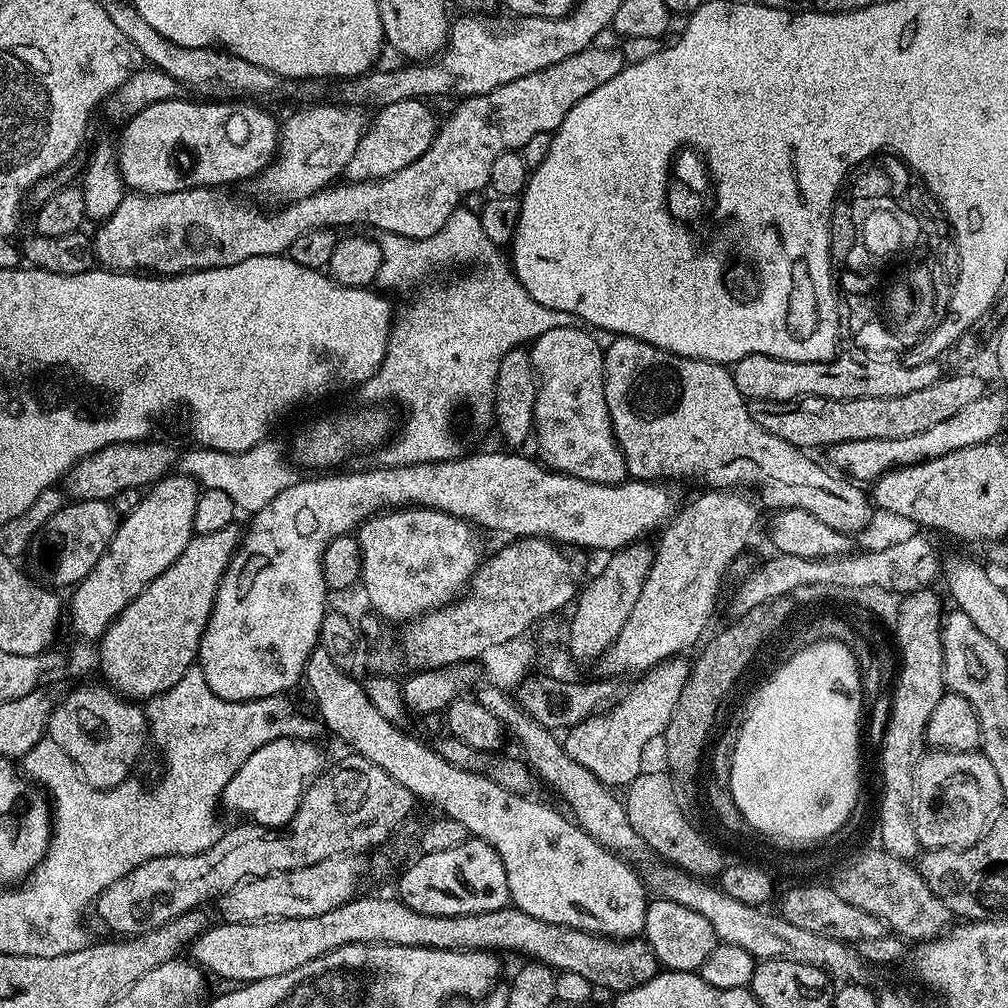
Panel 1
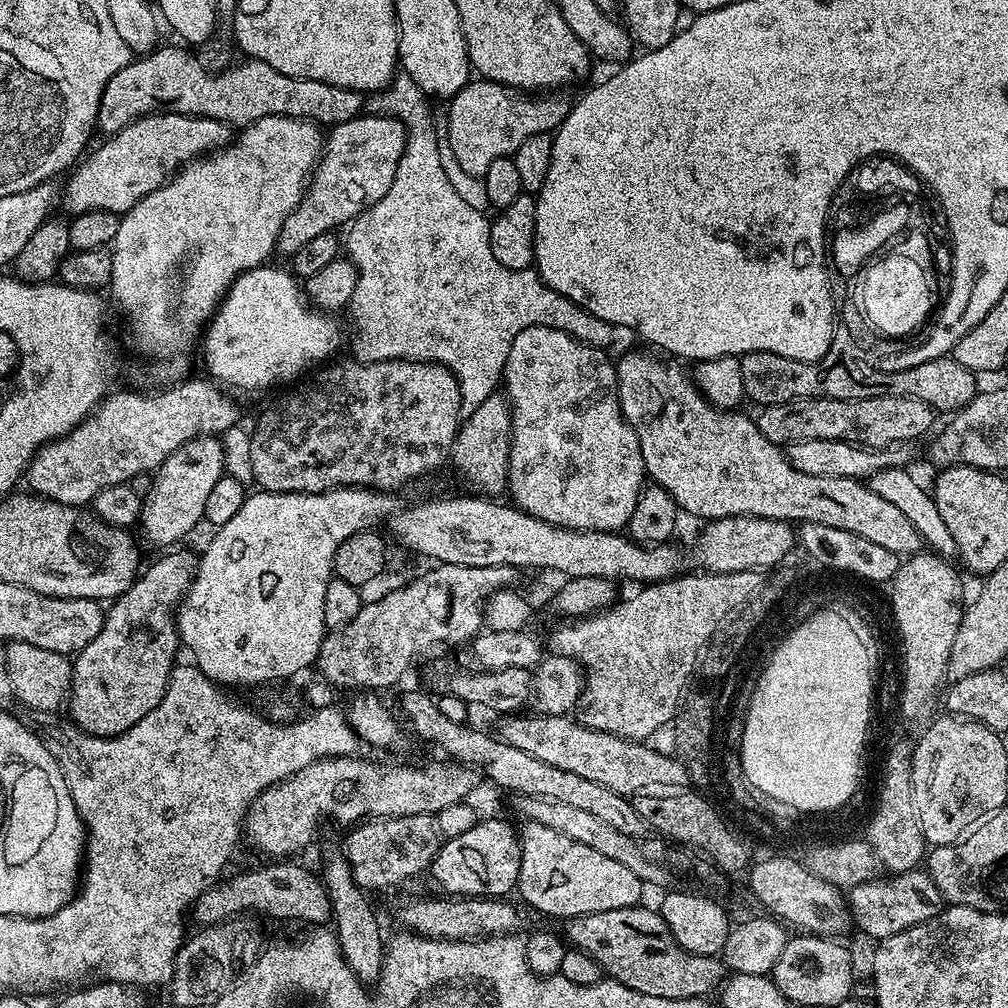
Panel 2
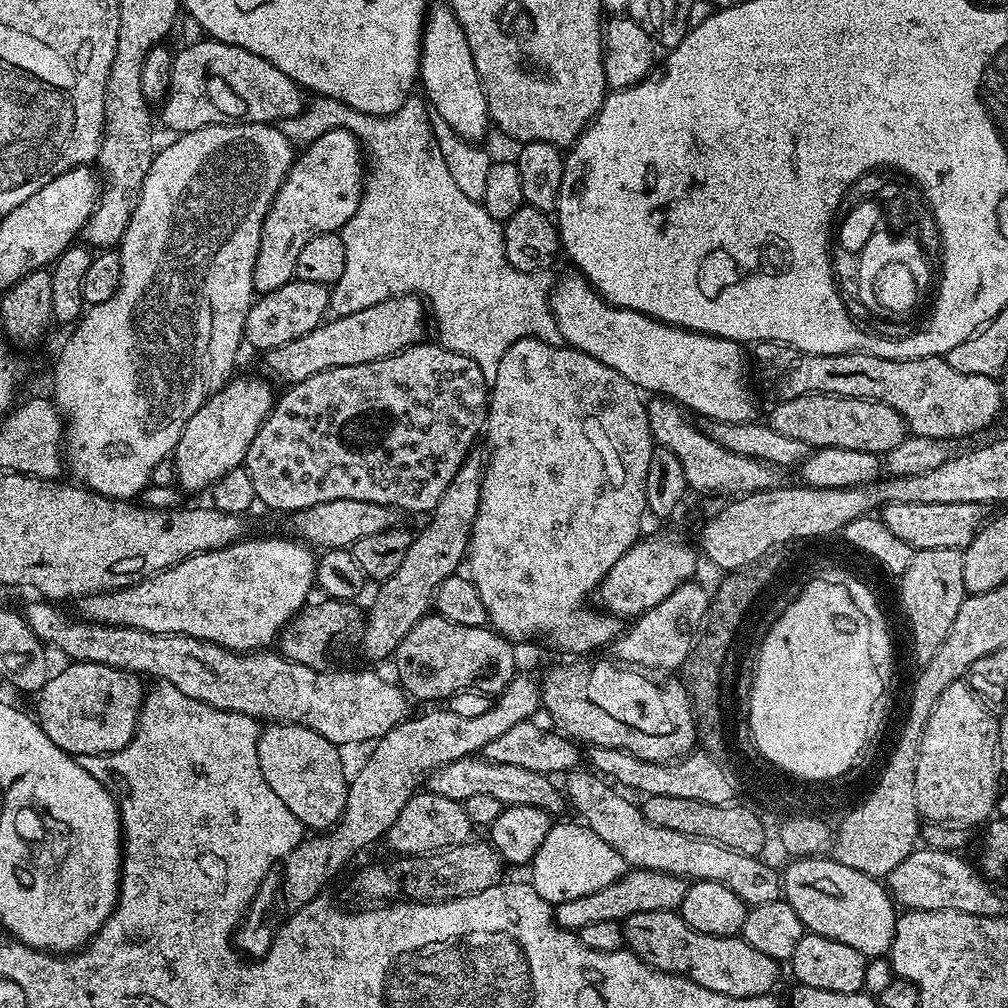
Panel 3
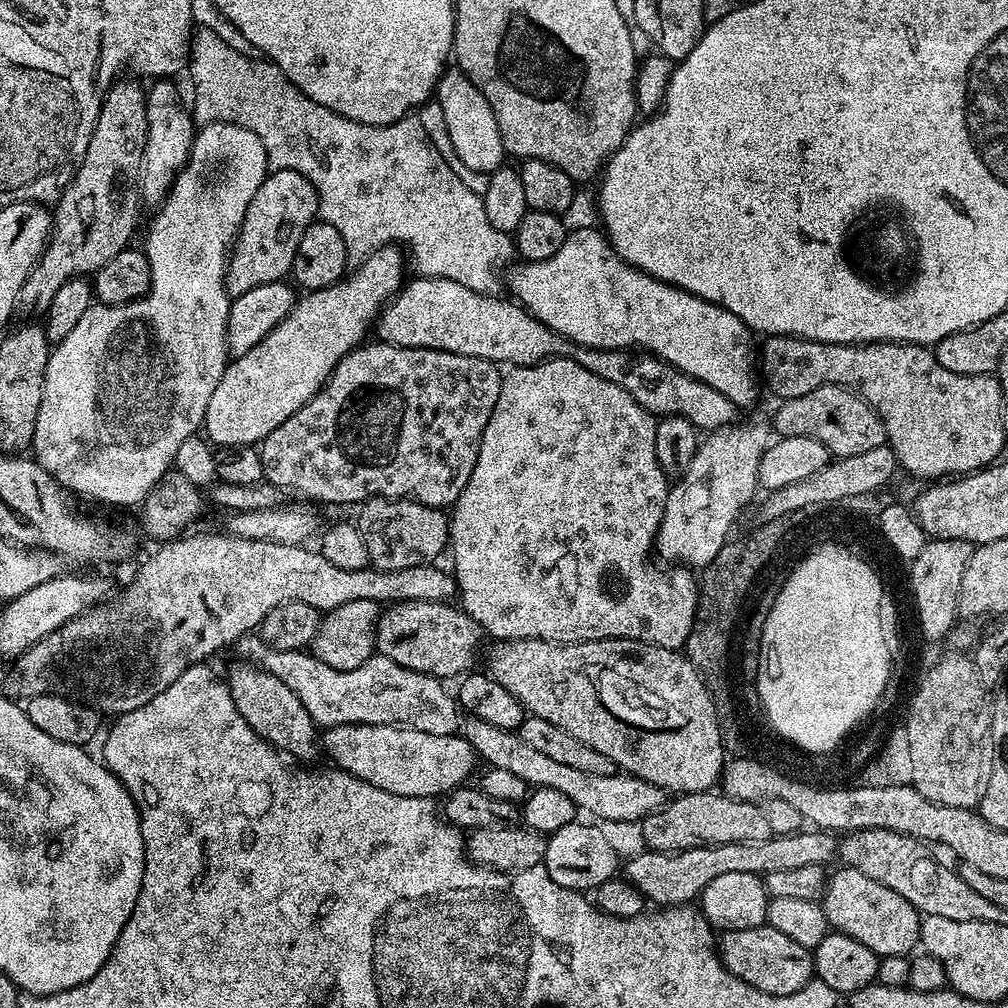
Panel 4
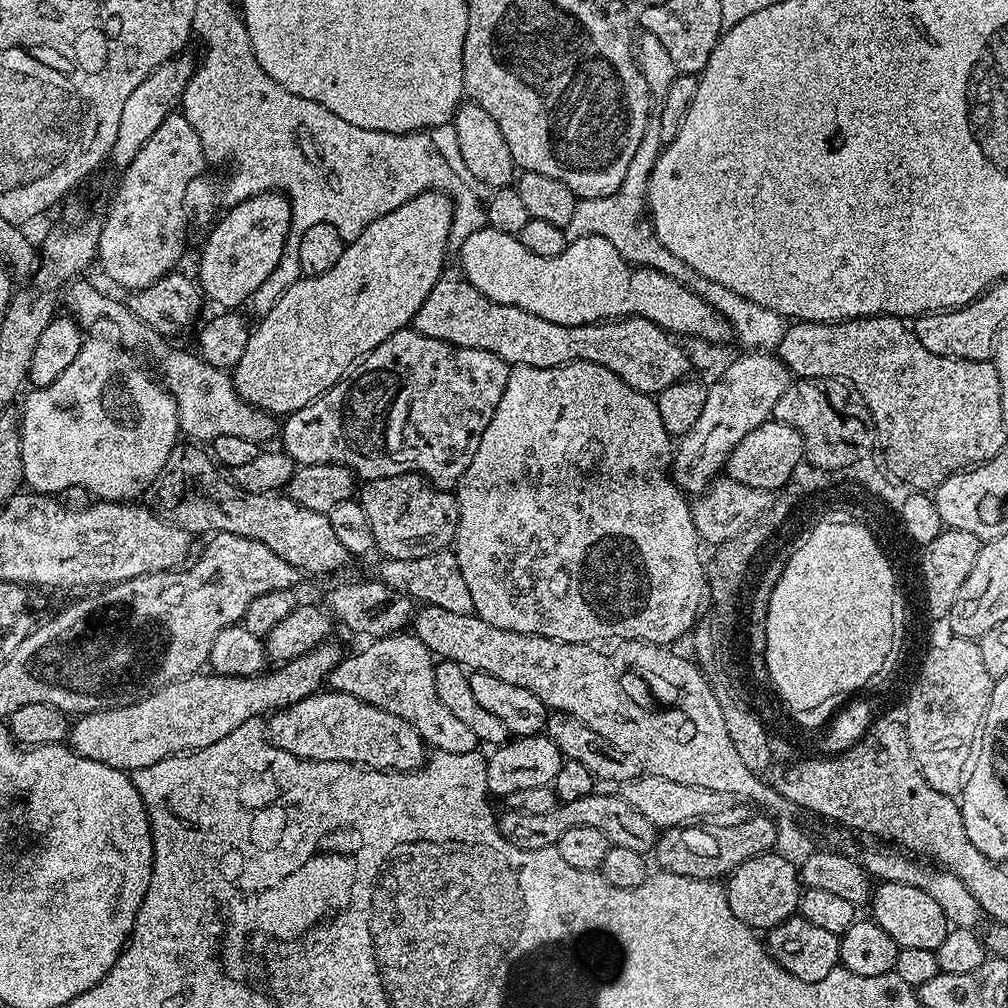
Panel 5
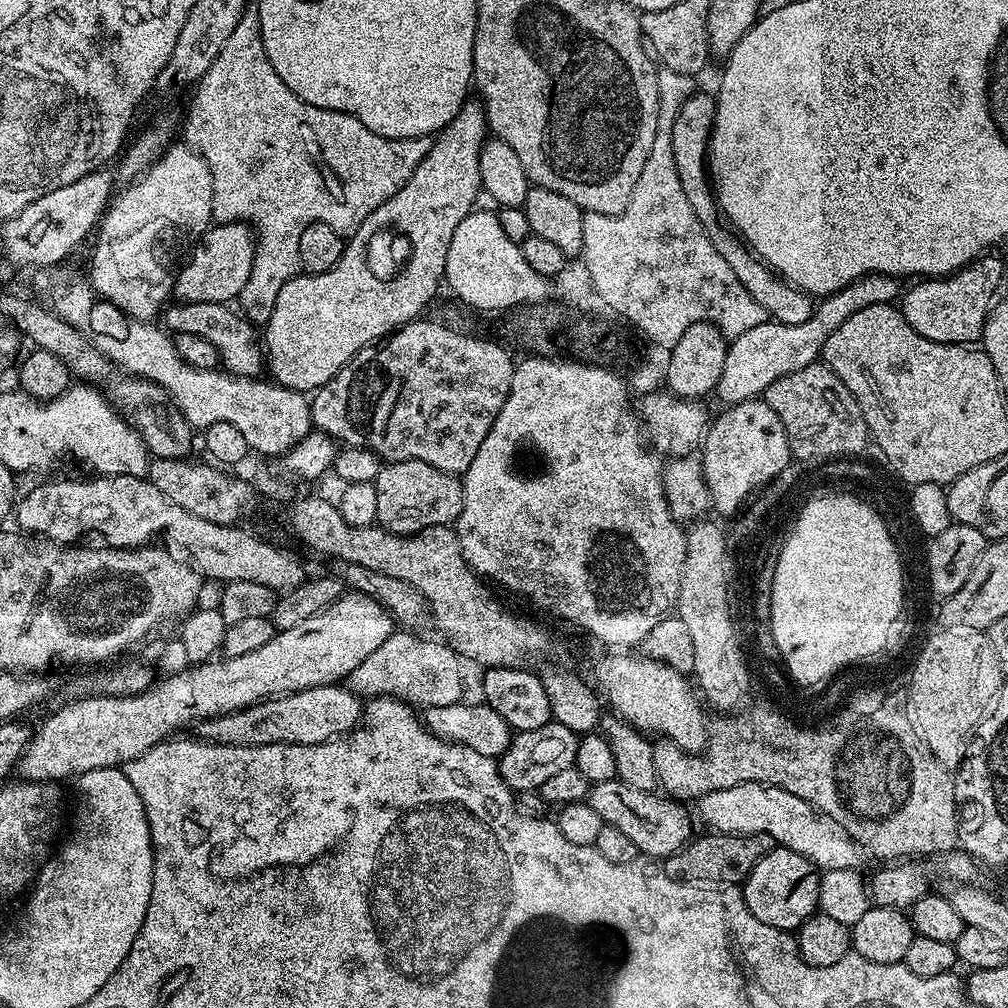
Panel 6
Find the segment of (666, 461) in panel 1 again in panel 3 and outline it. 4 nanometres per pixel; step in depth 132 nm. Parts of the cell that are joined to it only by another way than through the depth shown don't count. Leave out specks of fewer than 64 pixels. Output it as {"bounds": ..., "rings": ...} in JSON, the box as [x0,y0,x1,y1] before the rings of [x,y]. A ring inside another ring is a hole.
{"bounds":[647,398,985,550],"rings":[[[652,398],[647,401],[648,421],[652,431],[652,439],[661,448],[674,450],[678,454],[678,462],[682,462],[682,470],[686,474],[689,489],[695,492],[732,492],[728,494],[747,494],[761,492],[769,487],[769,465],[763,460],[746,458],[742,454],[734,454],[726,450],[718,442],[714,442],[703,427],[695,428],[687,420],[685,409],[674,400]],[[894,502],[885,504],[882,509],[882,519],[886,526],[890,526],[902,542],[906,542],[913,550],[934,550],[935,548],[968,547],[968,543],[976,536],[985,523],[985,509],[978,504],[970,502]]]}

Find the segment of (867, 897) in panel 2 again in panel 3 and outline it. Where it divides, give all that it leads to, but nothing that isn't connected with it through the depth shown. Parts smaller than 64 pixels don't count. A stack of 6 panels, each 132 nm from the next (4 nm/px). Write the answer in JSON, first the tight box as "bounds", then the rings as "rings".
{"bounds":[886,846,1004,916],"rings":[[[927,846],[917,847],[911,852],[886,878],[886,887],[895,903],[901,909],[914,912],[961,912],[962,914],[974,914],[975,916],[1003,916],[1004,900],[995,892],[993,881],[977,870],[968,860],[960,857],[961,853],[947,848],[929,848]]]}

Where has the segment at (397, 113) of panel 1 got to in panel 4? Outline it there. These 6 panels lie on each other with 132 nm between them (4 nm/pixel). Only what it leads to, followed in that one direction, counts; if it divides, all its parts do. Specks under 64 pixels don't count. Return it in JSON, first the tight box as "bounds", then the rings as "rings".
{"bounds":[224,168,320,297],"rings":[[[289,168],[269,171],[262,186],[258,186],[258,194],[254,194],[254,202],[250,202],[246,210],[246,218],[232,246],[228,271],[224,274],[229,297],[246,294],[246,290],[254,290],[254,286],[266,286],[270,282],[284,280],[291,273],[302,234],[306,234],[319,211],[320,196],[305,176]]]}

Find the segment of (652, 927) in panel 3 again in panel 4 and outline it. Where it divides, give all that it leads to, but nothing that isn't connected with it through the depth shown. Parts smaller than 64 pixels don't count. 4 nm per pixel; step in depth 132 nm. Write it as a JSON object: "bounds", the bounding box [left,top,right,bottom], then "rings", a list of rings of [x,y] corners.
{"bounds":[718,922,814,994],"rings":[[[767,922],[759,928],[723,933],[718,940],[718,955],[730,974],[766,994],[794,994],[814,979],[814,956],[810,949],[798,946],[794,938],[786,938],[782,930],[774,930]]]}

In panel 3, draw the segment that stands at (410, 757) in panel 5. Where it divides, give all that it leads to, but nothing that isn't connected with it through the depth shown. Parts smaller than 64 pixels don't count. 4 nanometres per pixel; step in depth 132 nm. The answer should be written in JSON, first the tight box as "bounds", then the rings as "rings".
{"bounds":[427,755,566,814],"rings":[[[483,755],[462,756],[457,760],[444,764],[427,773],[427,791],[438,794],[442,798],[464,801],[474,798],[474,794],[490,794],[490,798],[498,798],[501,806],[538,806],[549,814],[557,814],[566,808],[566,796],[555,784],[551,775],[534,770],[526,770],[522,766],[506,766],[502,762],[490,762]]]}

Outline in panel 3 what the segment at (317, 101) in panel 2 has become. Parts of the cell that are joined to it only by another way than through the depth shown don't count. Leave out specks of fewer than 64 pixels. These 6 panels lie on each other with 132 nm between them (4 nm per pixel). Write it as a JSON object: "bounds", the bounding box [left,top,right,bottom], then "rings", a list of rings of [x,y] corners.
{"bounds":[158,38,306,134],"rings":[[[200,38],[197,44],[188,44],[181,52],[177,51],[172,57],[172,69],[170,70],[170,82],[168,83],[168,93],[165,94],[162,103],[159,105],[160,116],[158,112],[158,120],[161,120],[166,127],[172,131],[172,134],[183,134],[185,132],[193,132],[199,128],[205,128],[208,124],[226,124],[235,122],[237,124],[271,124],[283,122],[294,118],[306,106],[306,92],[299,84],[295,84],[290,78],[286,78],[286,74],[282,74],[282,70],[278,70],[278,66],[270,66],[270,62],[266,62],[266,58],[258,58],[258,54],[250,54],[250,50],[242,50],[242,46],[234,46],[233,44],[224,44],[220,40],[211,38]]]}

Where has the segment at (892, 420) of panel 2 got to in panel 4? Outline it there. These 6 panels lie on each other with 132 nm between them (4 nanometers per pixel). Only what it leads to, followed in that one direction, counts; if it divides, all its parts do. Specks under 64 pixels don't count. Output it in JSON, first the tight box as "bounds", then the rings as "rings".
{"bounds":[774,384,888,458],"rings":[[[838,384],[818,386],[818,390],[810,390],[810,394],[802,394],[802,398],[790,398],[779,406],[781,408],[776,412],[776,424],[774,420],[774,432],[777,437],[805,436],[806,438],[814,438],[818,442],[822,442],[822,446],[826,446],[829,453],[836,458],[874,450],[874,446],[882,446],[888,438],[880,415],[852,389],[841,388]]]}

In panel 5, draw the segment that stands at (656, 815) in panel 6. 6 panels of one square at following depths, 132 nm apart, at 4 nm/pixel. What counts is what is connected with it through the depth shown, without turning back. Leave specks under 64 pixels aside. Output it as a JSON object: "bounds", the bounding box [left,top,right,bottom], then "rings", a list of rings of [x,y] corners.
{"bounds":[498,790,658,854],"rings":[[[593,790],[586,798],[578,798],[574,802],[560,802],[554,810],[550,810],[550,814],[522,814],[521,812],[513,812],[511,810],[501,811],[498,816],[500,833],[511,840],[513,844],[517,844],[519,848],[527,848],[529,852],[537,852],[539,848],[547,848],[554,846],[562,838],[562,834],[566,834],[566,830],[574,830],[574,826],[581,824],[582,826],[594,826],[594,830],[602,830],[602,834],[608,839],[609,845],[626,846],[630,850],[638,850],[645,854],[651,853],[656,846],[656,838],[658,830],[646,818],[642,818],[642,814],[638,814],[638,810],[634,810],[634,806],[630,806],[630,802],[626,802],[623,795],[607,796],[600,790]]]}

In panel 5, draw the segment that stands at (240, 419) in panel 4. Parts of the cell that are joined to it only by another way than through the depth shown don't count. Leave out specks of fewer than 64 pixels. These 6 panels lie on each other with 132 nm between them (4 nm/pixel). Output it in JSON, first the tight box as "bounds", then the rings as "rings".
{"bounds":[231,192,454,418],"rings":[[[424,192],[415,196],[398,210],[382,214],[358,238],[347,241],[342,258],[326,270],[326,274],[298,278],[274,302],[274,310],[259,317],[249,331],[246,350],[231,369],[232,385],[247,404],[253,404],[277,418],[287,418],[314,402],[323,392],[348,375],[349,368],[368,353],[386,342],[394,333],[415,321],[422,302],[445,275],[444,255],[448,252],[448,235],[454,232],[454,200],[446,192]]]}

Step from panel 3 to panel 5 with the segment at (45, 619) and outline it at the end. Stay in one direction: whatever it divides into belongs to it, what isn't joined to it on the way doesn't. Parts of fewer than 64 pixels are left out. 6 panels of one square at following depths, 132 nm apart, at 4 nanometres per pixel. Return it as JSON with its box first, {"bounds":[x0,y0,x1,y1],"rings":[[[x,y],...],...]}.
{"bounds":[330,634,478,754],"rings":[[[393,634],[365,643],[361,652],[345,655],[332,671],[330,684],[335,691],[345,692],[370,706],[378,706],[401,716],[422,737],[429,749],[450,754],[477,751],[478,741],[470,730],[438,698],[436,670],[432,651],[414,634]]]}

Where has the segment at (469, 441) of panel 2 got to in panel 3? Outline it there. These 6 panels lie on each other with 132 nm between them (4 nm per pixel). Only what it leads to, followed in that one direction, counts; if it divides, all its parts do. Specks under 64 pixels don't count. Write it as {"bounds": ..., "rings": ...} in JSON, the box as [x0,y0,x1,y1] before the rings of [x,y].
{"bounds":[362,451,485,660],"rings":[[[483,451],[468,453],[462,466],[458,466],[458,474],[454,474],[442,498],[438,498],[438,506],[427,517],[428,525],[413,535],[410,550],[406,550],[406,558],[402,558],[402,566],[398,566],[398,570],[381,583],[378,598],[366,610],[366,627],[362,637],[366,659],[384,660],[387,656],[389,659],[402,638],[410,634],[422,617],[429,615],[442,582],[461,571],[468,555],[468,537],[472,535],[478,502],[482,498],[485,463]]]}

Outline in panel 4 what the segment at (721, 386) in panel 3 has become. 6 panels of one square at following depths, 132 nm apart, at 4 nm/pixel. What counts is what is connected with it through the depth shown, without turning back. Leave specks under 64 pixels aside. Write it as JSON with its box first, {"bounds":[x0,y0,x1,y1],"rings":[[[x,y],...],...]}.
{"bounds":[511,227,758,406],"rings":[[[590,227],[569,232],[558,254],[545,260],[529,260],[519,266],[521,268],[511,269],[511,295],[546,327],[562,334],[573,344],[582,348],[643,350],[706,382],[706,386],[714,386],[718,394],[726,394],[726,398],[738,406],[755,402],[758,380],[754,375],[754,336],[742,318],[627,264],[613,250],[603,231]]]}

